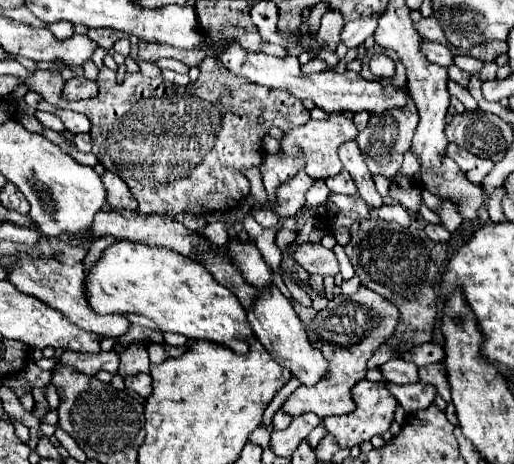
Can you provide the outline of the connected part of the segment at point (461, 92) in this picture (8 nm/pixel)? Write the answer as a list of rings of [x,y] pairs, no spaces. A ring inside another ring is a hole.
[[[449,79],[449,81],[447,81],[447,85],[450,95],[457,97],[457,99],[463,103],[467,111],[474,111],[478,108],[477,102],[469,93],[467,87],[464,87],[459,83],[455,83],[453,79]]]

